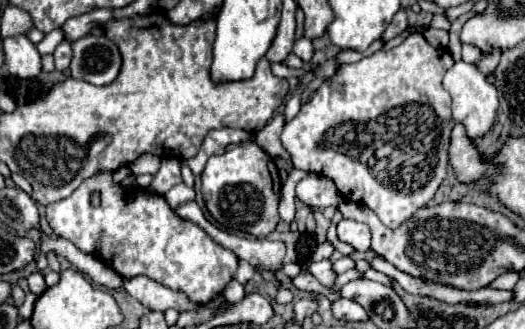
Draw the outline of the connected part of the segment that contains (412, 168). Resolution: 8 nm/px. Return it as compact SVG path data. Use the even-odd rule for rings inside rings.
M411 34L399 46L379 50L355 64L341 64L283 128L281 144L291 154L293 168L331 178L347 200L371 208L387 228L401 226L435 196L447 174L447 148L453 124L451 96L441 86L441 80L451 66L451 54L433 48L423 34Z

